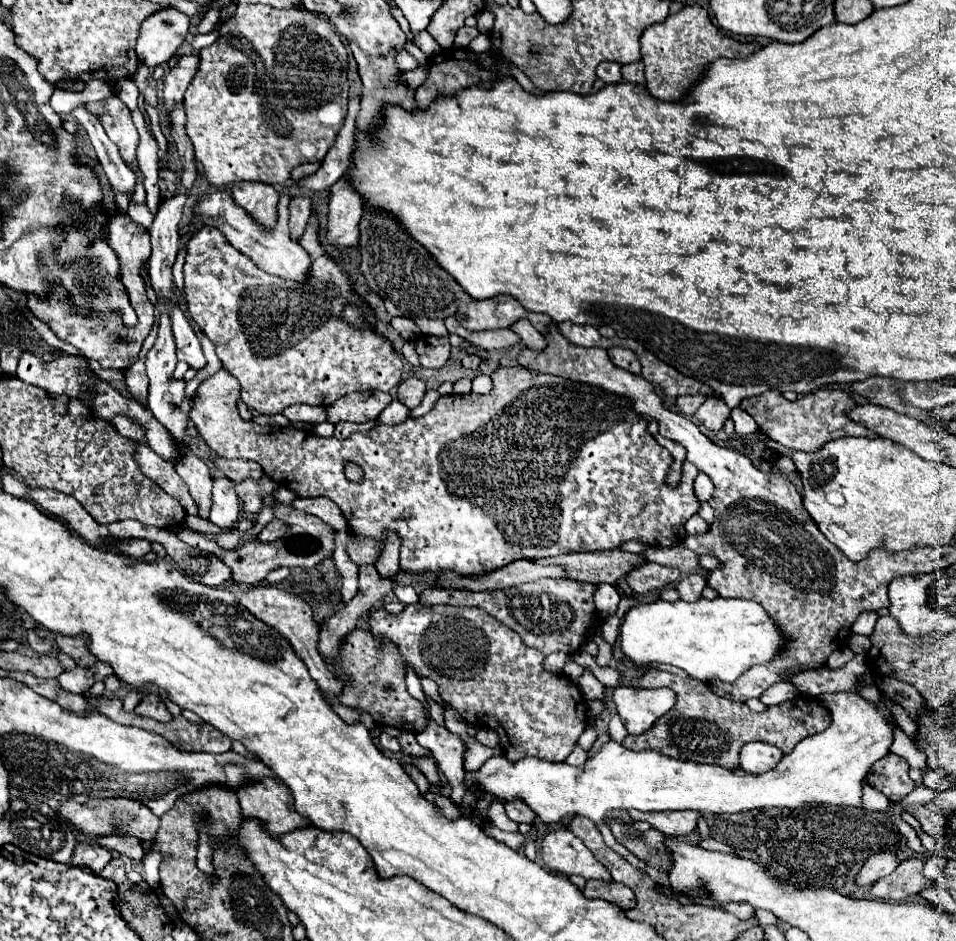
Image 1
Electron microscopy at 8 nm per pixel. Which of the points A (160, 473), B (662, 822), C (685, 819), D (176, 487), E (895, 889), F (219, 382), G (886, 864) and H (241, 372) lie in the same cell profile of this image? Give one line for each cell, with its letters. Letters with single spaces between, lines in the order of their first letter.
A D
B C
E
F
G
H

